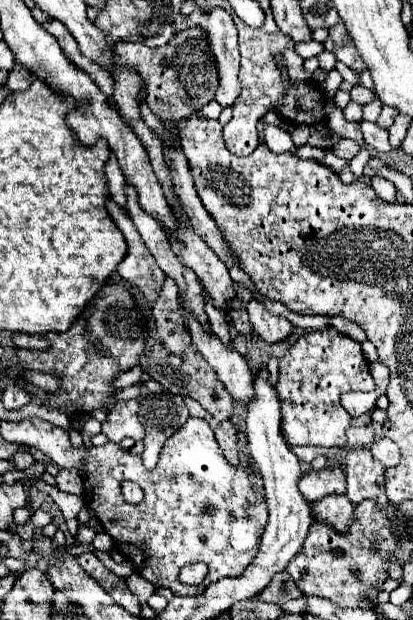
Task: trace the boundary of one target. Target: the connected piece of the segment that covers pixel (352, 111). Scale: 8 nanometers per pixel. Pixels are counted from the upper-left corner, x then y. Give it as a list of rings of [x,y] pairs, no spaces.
[[[350,101],[348,106],[346,106],[346,110],[343,111],[343,114],[344,118],[350,120],[350,122],[360,122],[360,120],[363,120],[362,106],[353,101]]]

